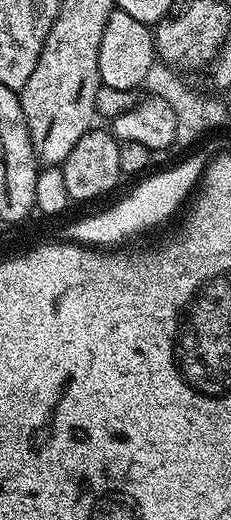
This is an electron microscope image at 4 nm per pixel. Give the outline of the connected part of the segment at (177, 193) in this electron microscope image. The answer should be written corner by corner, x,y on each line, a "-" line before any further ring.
194,154
188,160
156,174
149,173
126,196
112,206
84,218
80,218
62,230
61,239
80,243
87,247
112,248
124,240
138,236
168,221
179,213
183,204
197,187
207,164
207,155

